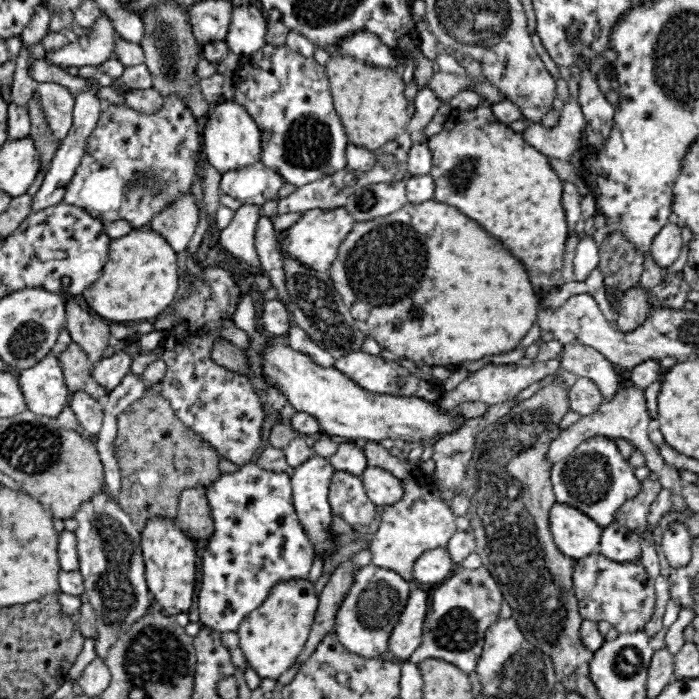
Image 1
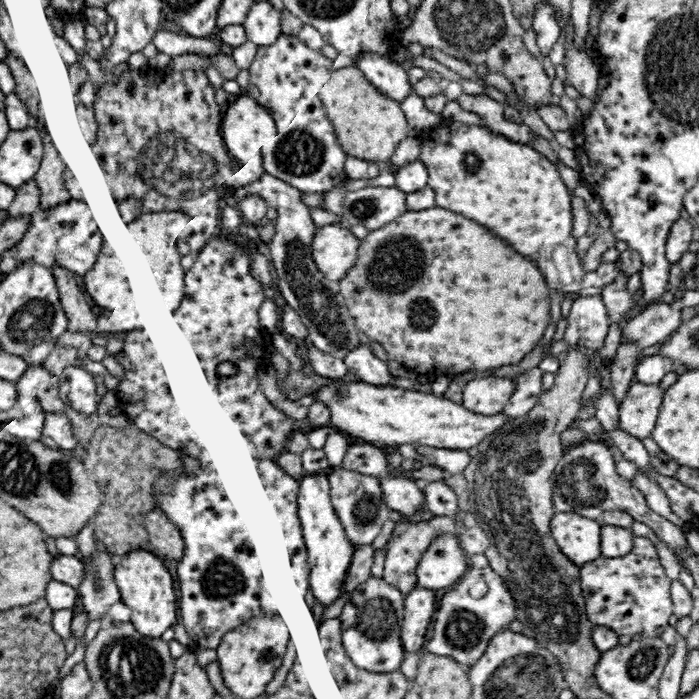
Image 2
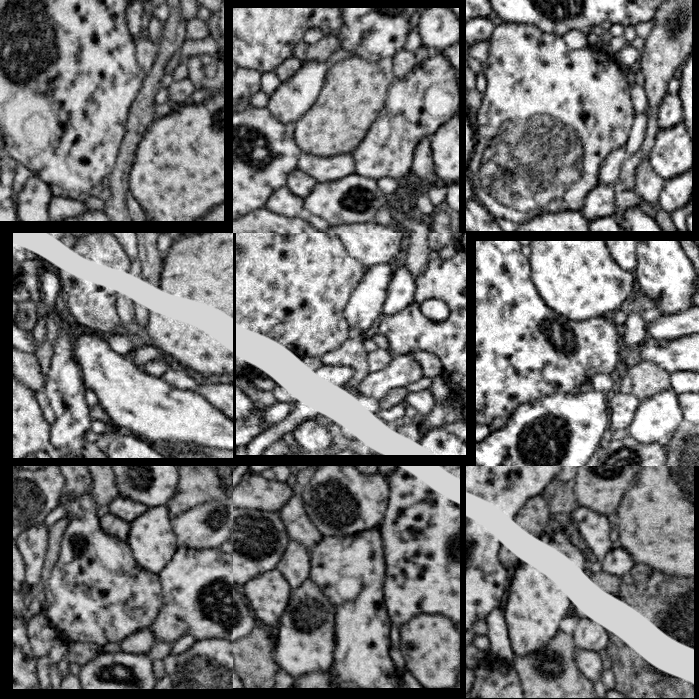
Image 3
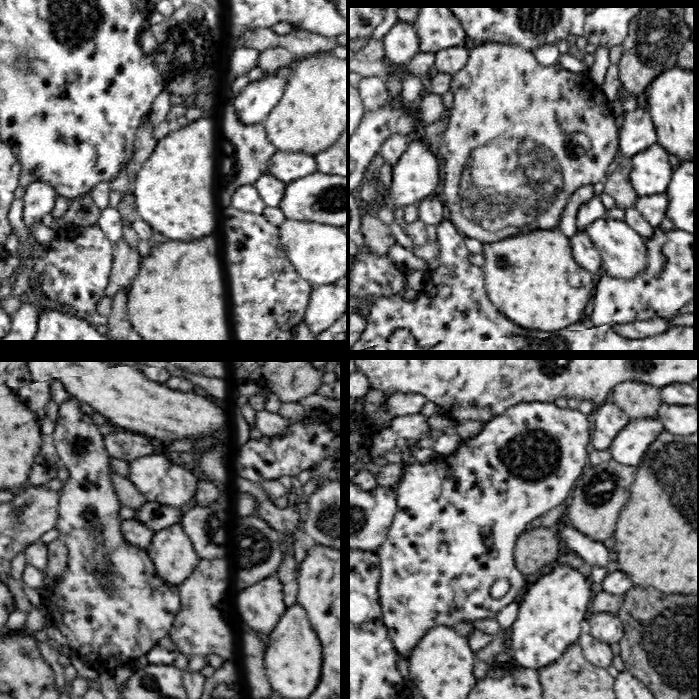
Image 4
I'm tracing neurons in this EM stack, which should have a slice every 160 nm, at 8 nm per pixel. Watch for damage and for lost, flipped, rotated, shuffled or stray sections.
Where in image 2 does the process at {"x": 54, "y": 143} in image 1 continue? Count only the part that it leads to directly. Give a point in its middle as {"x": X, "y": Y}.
{"x": 28, "y": 87}

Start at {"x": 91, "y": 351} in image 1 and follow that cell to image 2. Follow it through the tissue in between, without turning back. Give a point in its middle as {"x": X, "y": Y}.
{"x": 81, "y": 318}

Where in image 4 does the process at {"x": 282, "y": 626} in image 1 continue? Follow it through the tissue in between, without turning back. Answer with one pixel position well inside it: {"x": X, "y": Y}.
{"x": 441, "y": 665}

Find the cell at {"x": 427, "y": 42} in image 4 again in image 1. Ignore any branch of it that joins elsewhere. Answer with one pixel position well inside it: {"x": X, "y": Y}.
{"x": 208, "y": 20}

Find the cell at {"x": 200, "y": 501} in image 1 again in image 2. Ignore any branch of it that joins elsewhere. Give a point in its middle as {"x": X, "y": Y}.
{"x": 162, "y": 539}

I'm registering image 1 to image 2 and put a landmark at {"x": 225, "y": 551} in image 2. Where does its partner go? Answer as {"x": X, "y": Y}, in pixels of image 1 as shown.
{"x": 246, "y": 535}

